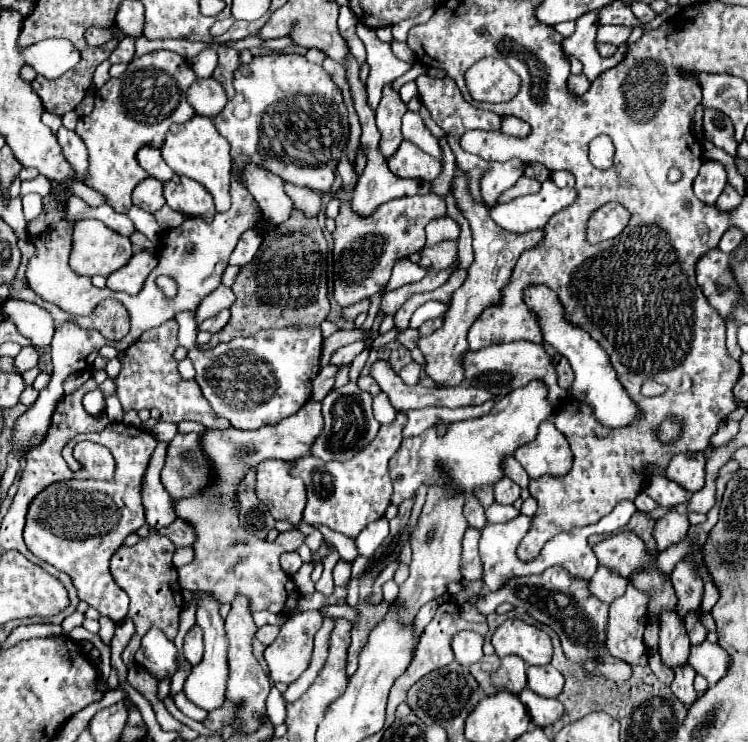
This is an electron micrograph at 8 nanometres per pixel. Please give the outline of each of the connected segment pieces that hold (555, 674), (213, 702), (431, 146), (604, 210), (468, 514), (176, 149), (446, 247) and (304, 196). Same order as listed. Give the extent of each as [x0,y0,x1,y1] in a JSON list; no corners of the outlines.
[[527,665,563,697],[183,593,227,711],[403,111,443,161],[587,203,627,243],[463,495,487,531],[161,115,231,211],[421,241,457,271],[285,183,321,219]]

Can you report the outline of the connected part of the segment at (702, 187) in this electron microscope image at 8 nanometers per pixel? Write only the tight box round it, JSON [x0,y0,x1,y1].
[693,161,727,205]

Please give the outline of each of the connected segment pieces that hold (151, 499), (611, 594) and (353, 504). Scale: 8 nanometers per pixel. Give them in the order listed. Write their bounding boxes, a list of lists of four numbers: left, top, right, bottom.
[[143,441,177,529],[589,567,627,605],[291,411,407,537]]

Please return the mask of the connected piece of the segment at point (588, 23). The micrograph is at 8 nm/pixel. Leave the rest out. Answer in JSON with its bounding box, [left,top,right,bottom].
[563,11,628,83]

